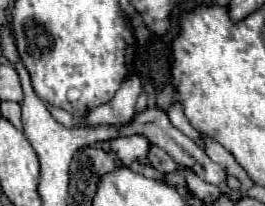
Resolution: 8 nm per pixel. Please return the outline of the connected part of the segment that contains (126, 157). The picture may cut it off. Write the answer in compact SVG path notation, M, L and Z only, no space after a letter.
M117 136L117 138L111 138L109 148L111 148L111 152L115 152L115 156L119 158L119 162L123 166L131 166L131 162L147 156L147 152L149 152L149 144L147 144L145 136Z

